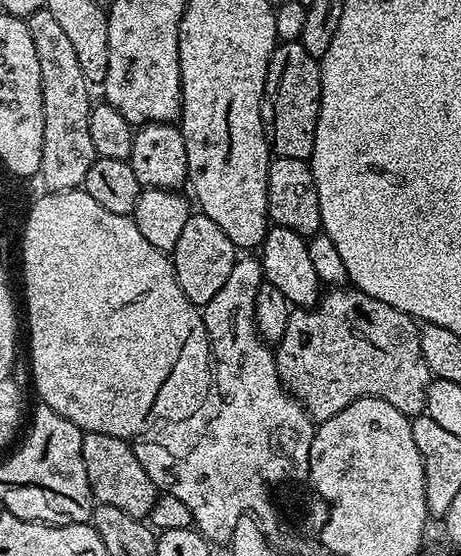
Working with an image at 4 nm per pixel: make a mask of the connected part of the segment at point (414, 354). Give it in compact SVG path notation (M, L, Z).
M353 286L330 287L312 308L293 308L289 313L287 330L275 348L281 386L305 407L314 422L335 418L339 410L364 396L391 402L404 416L420 416L431 379L427 362L423 362L423 350L419 350L420 333L418 321L395 310L395 306L365 296Z

